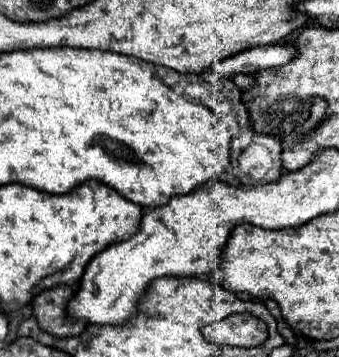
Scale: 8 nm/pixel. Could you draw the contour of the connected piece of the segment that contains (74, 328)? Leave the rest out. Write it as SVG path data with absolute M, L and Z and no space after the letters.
M61 286L41 292L33 298L31 308L33 316L39 322L39 328L49 332L55 338L67 338L67 336L79 336L85 330L83 322L69 322L65 316L65 304L75 294L77 288Z

